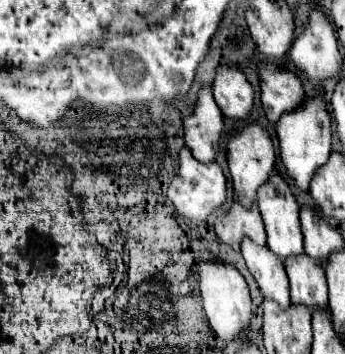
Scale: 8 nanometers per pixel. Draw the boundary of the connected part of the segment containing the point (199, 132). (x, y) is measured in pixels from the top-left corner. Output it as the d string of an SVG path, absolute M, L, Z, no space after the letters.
M203 85L199 89L193 113L189 117L183 117L183 133L185 145L191 147L199 161L215 161L215 151L223 133L223 115L213 99L209 85Z

